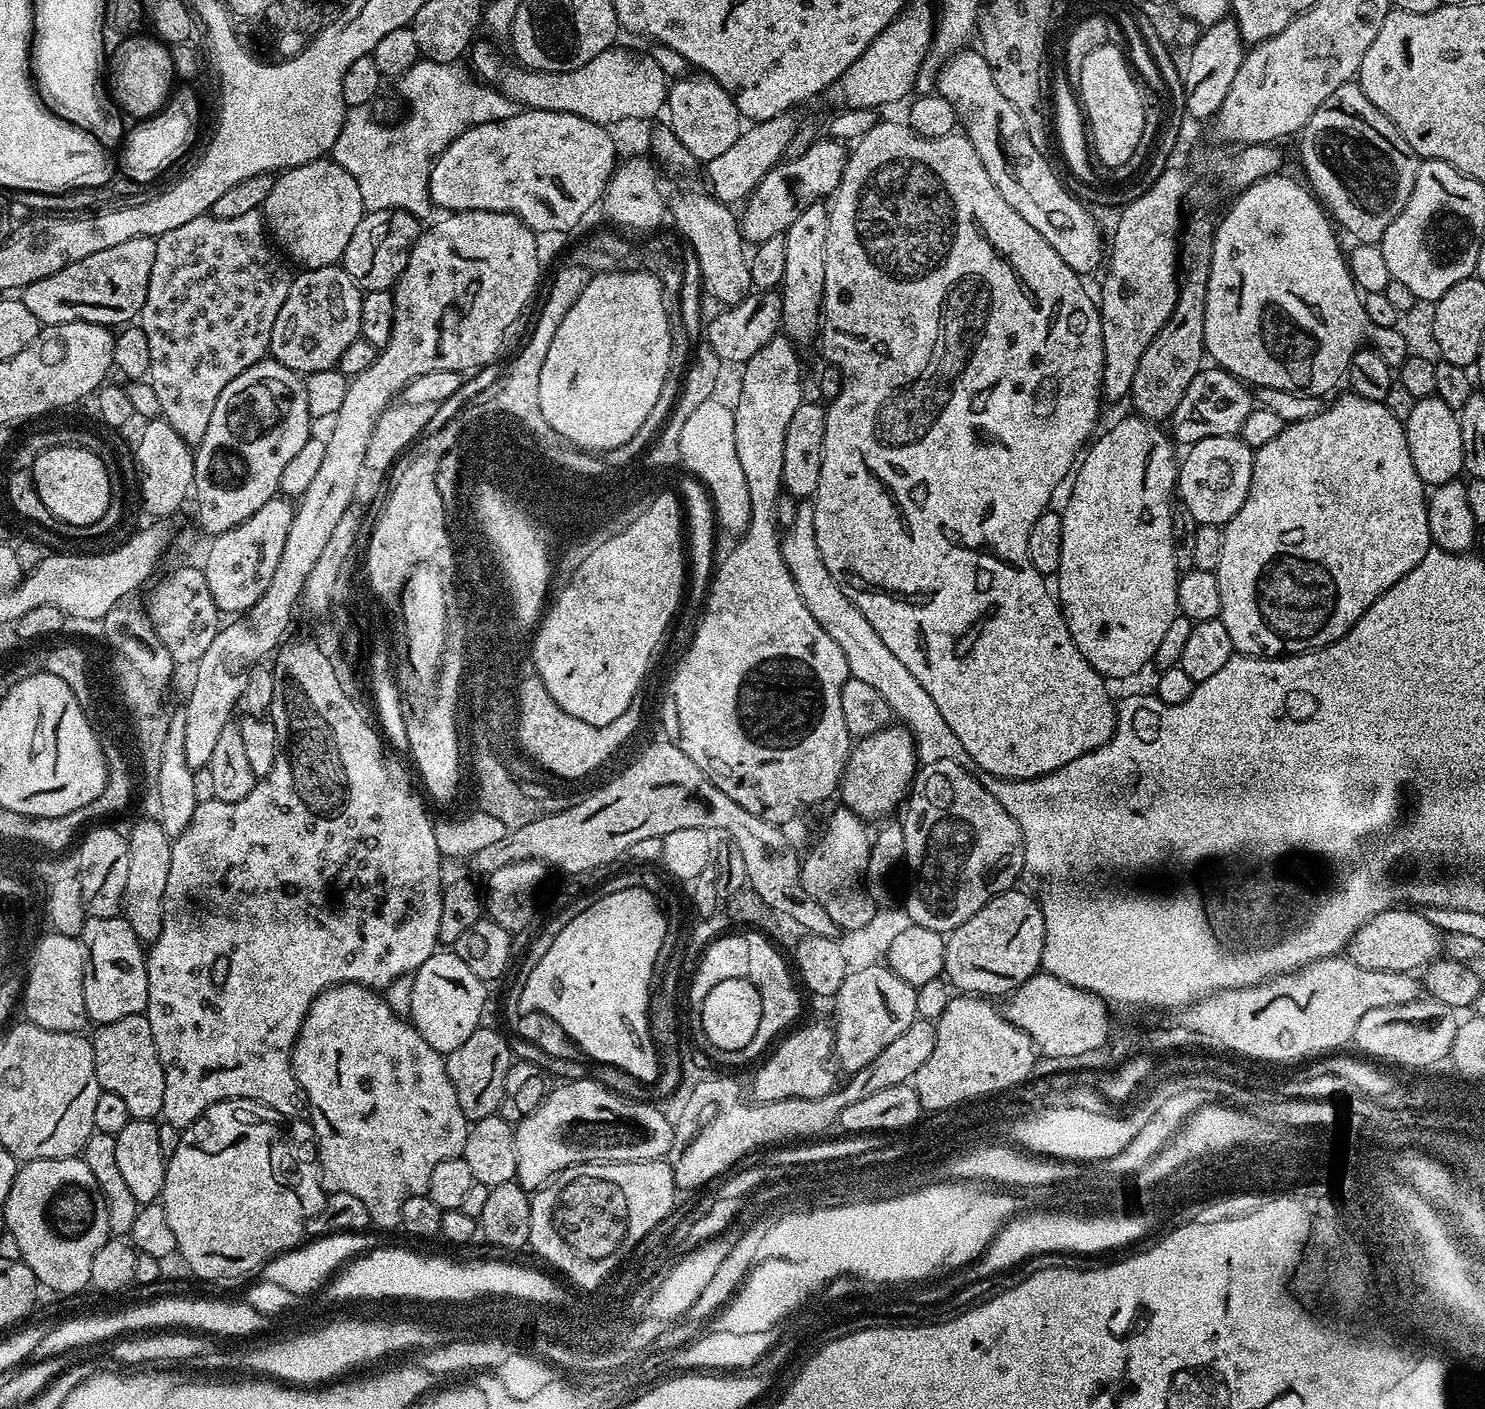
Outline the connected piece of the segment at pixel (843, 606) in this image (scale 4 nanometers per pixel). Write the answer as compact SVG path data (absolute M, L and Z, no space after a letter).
M800 502L796 506L796 517L793 518L792 525L786 528L780 542L782 558L788 564L802 602L806 602L806 610L810 610L822 630L826 630L826 634L830 634L830 638L838 642L842 654L846 654L851 679L874 686L874 690L878 690L878 694L886 698L899 723L912 733L912 739L916 742L916 759L921 765L943 760L967 765L969 758L966 750L962 750L962 742L958 742L954 730L946 726L946 718L942 718L938 706L934 706L934 698L930 698L930 694L926 694L926 690L918 686L918 678L914 678L914 674L910 674L910 670L906 670L906 666L898 662L898 657L886 647L886 642L878 638L874 626L866 622L862 610L858 610L858 606L854 606L854 602L846 598L842 585L833 578L830 570L826 570L826 562L822 562L818 538L814 534L812 504Z

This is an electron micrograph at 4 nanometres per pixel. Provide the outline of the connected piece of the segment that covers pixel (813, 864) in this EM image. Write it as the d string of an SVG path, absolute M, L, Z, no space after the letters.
M837 806L829 814L824 833L817 838L816 845L802 856L802 886L820 903L822 910L834 918L841 930L866 926L878 909L866 887L870 832L864 828L867 828L865 821L855 816L850 809Z

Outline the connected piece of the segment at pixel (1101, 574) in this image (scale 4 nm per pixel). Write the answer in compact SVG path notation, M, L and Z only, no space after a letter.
M1129 414L1125 420L1118 421L1109 432L1101 431L1083 453L1075 469L1074 479L1071 481L1072 493L1069 494L1064 508L1062 507L1062 562L1058 573L1058 581L1060 580L1058 600L1062 605L1064 620L1068 623L1068 629L1074 638L1074 646L1078 646L1082 658L1086 658L1090 666L1094 666L1094 670L1098 670L1101 676L1109 681L1136 676L1147 664L1151 665L1155 661L1158 645L1162 642L1166 629L1178 614L1178 582L1182 573L1176 569L1174 562L1174 538L1172 537L1172 510L1174 493L1177 491L1178 452L1176 456L1177 449L1169 433L1165 429L1163 432L1160 428L1163 427L1157 426L1153 421L1145 420L1143 416Z

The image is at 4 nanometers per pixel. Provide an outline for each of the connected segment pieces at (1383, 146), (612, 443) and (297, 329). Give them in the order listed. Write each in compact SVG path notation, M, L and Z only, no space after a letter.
M1356 82L1338 86L1338 90L1334 90L1334 94L1330 94L1330 98L1326 98L1326 102L1322 102L1322 106L1318 106L1318 110L1314 110L1312 117L1304 123L1298 139L1300 164L1304 167L1303 179L1324 211L1341 229L1344 227L1353 236L1353 241L1379 244L1382 234L1386 234L1386 226L1390 226L1390 222L1402 214L1414 190L1414 178L1422 160L1410 142L1402 138L1394 122L1390 122L1390 118L1386 118L1386 114L1382 114L1382 110L1378 110L1370 98L1366 98Z
M611 270L591 277L592 281L584 284L582 294L578 294L578 302L570 306L570 314L562 318L558 331L554 334L554 342L550 342L550 350L546 353L546 363L542 365L542 378L538 382L538 406L542 410L542 418L570 443L581 450L593 454L604 453L612 448L631 445L632 439L640 432L640 427L648 420L648 415L656 408L660 395L664 392L664 383L668 380L671 363L668 361L668 340L674 335L674 328L668 325L668 308L664 305L666 288L651 270Z
M331 264L321 268L310 268L301 273L300 277L297 275L293 279L290 294L286 294L286 302L282 302L282 310L278 310L278 318L274 318L274 330L270 330L268 347L271 359L301 374L336 368L342 358L342 352L352 342L361 339L360 322L364 301L362 290L354 282L354 278L346 274L343 266Z

